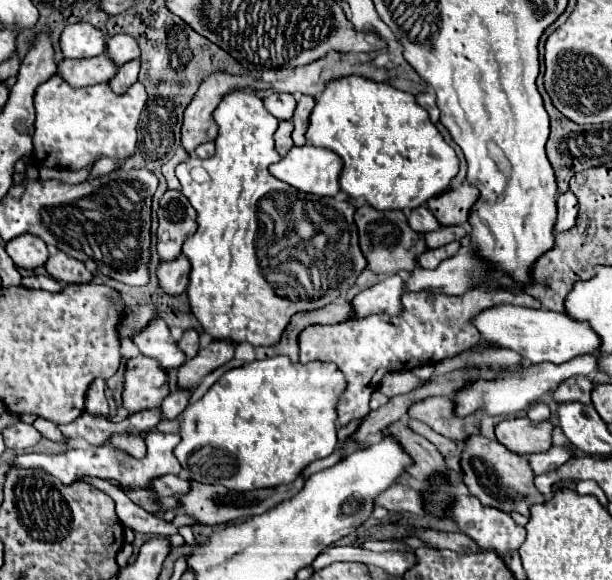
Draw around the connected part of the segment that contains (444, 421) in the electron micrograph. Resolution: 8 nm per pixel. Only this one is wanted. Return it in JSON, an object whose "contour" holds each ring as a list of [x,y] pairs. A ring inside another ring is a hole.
{"contour":[[[453,397],[425,399],[423,403],[417,403],[415,407],[411,407],[409,417],[427,423],[433,431],[445,435],[457,445],[463,445],[465,439],[469,439],[473,433],[475,435],[479,433],[479,417],[475,413],[467,417],[457,417]],[[473,423],[475,423],[475,429],[473,429]]]}

